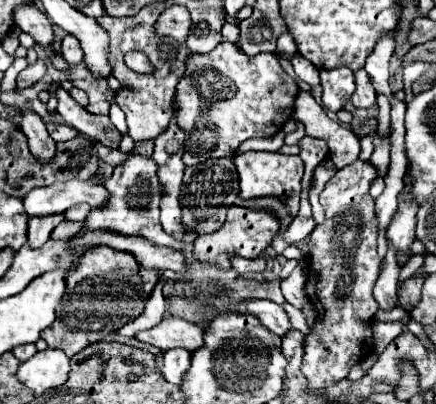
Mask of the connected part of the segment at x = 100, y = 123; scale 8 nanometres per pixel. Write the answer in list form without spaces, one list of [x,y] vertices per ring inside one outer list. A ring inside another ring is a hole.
[[[63,87],[55,89],[55,97],[59,103],[57,113],[65,119],[65,123],[73,125],[77,131],[81,131],[83,135],[89,135],[91,139],[95,139],[103,145],[119,147],[121,133],[109,121],[109,117],[97,117],[97,115],[89,113],[85,107],[81,107],[77,101],[73,101],[69,91],[65,91]]]

